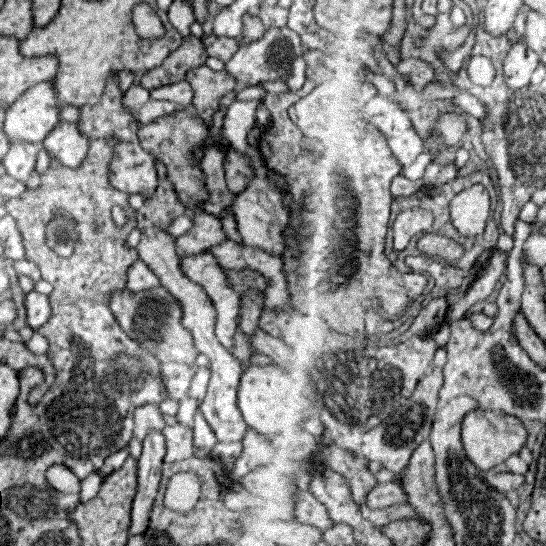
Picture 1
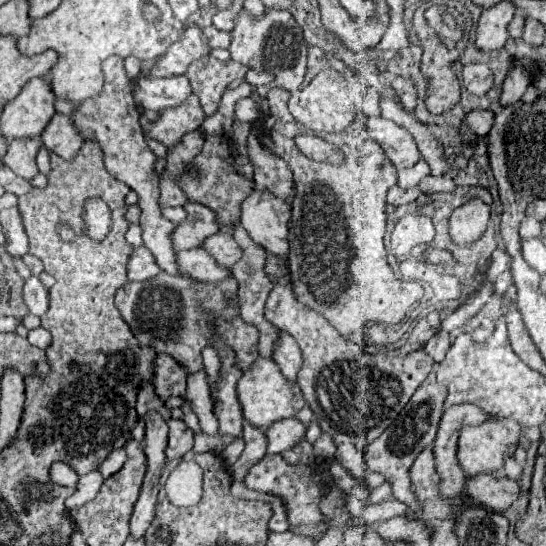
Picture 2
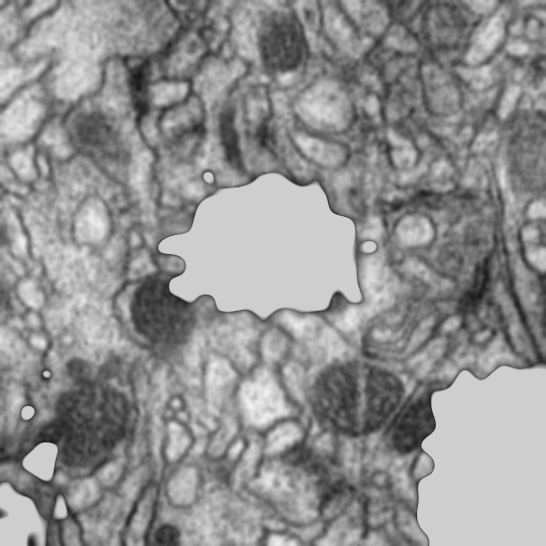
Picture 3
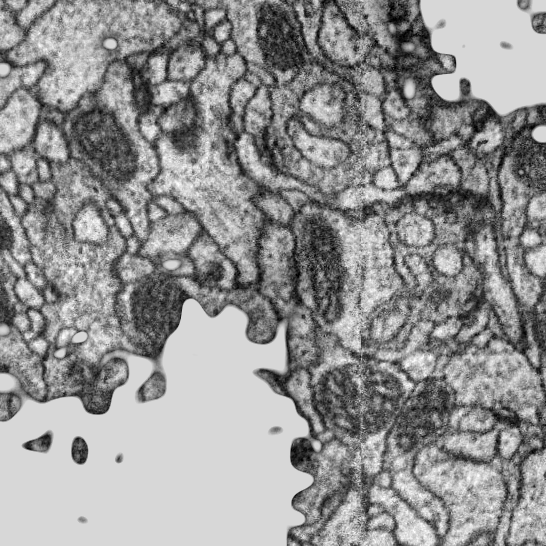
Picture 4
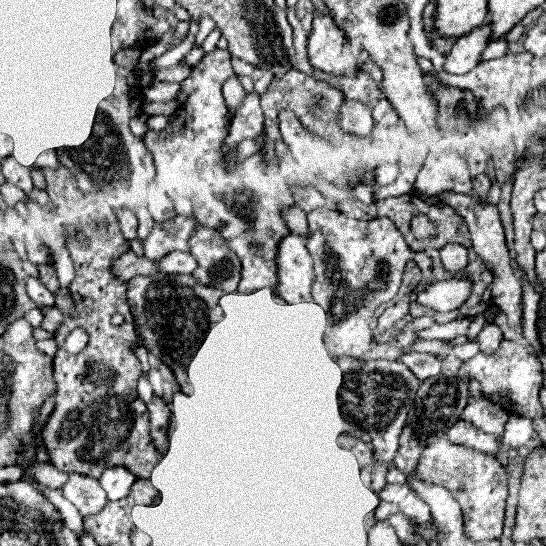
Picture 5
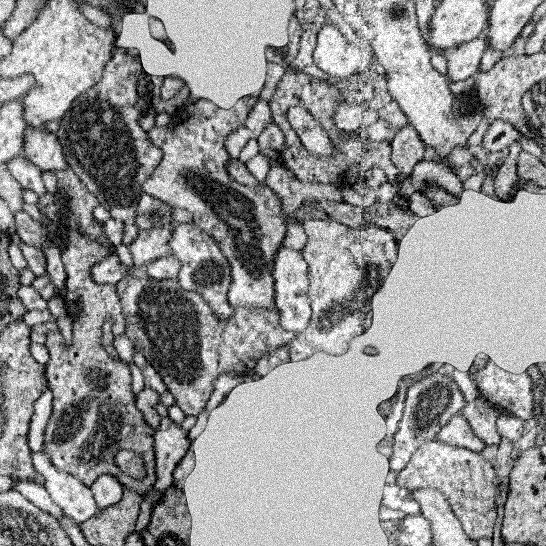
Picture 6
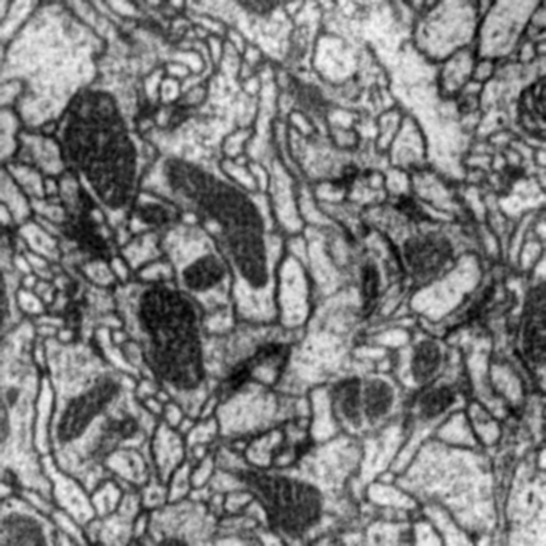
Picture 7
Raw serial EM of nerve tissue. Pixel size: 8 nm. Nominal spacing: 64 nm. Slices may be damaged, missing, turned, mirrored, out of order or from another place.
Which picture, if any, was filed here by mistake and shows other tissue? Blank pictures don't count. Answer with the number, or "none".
none

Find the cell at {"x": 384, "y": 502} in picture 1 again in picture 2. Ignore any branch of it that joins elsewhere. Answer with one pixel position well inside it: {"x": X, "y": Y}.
{"x": 388, "y": 510}

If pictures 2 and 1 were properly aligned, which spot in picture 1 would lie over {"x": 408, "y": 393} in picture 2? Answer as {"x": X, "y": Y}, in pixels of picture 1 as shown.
{"x": 410, "y": 384}

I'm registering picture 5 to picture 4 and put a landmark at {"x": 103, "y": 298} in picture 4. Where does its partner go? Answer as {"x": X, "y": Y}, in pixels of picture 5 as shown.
{"x": 112, "y": 295}

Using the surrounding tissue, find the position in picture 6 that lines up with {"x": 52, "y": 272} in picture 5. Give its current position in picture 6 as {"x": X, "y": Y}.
{"x": 43, "y": 275}

